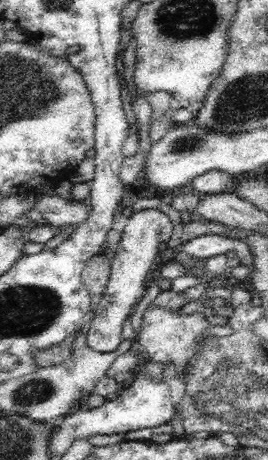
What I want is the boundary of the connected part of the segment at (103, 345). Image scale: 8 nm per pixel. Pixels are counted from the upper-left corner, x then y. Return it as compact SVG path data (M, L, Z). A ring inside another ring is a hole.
M158 208L139 210L122 224L123 237L117 244L117 252L111 262L111 272L104 298L87 326L87 343L91 349L100 353L115 352L121 336L123 323L132 314L138 302L147 292L146 282L152 264L156 260L159 246L168 243L173 234L173 222L165 212Z

